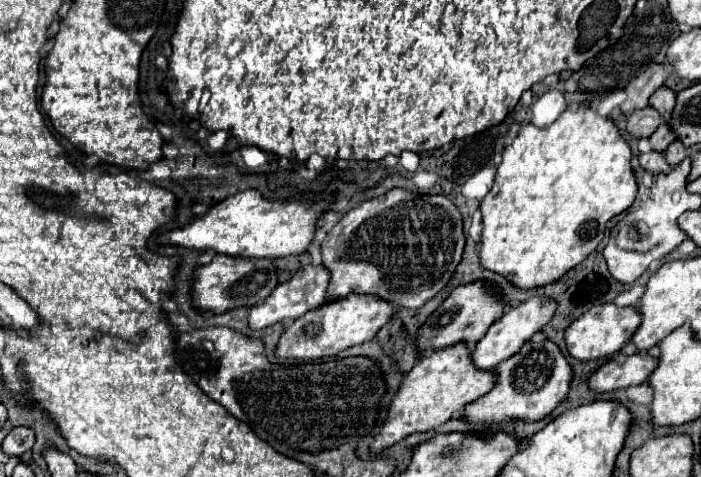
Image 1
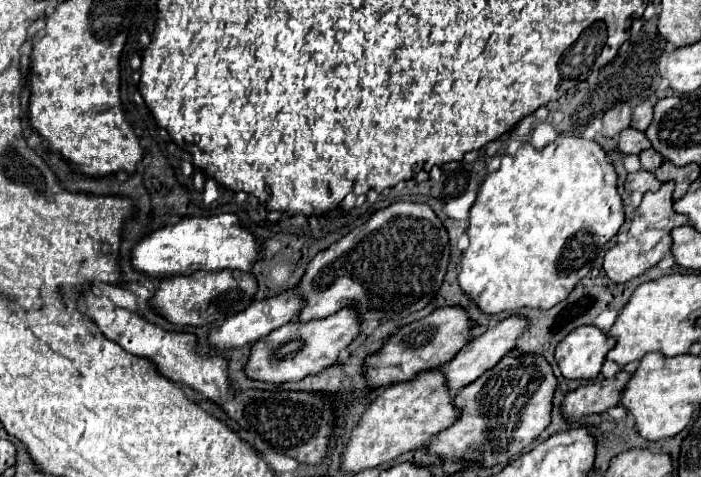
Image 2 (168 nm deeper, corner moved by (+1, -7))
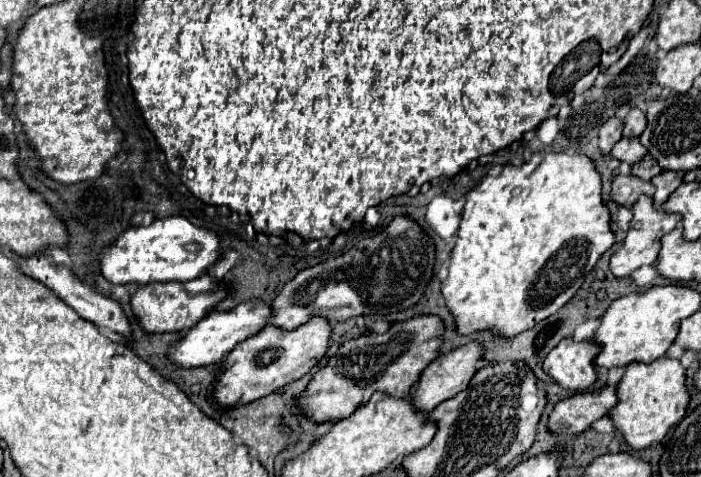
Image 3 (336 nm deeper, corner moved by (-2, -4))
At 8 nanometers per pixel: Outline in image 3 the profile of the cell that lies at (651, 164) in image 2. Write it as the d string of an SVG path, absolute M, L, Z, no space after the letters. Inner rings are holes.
M646 155L646 157L640 159L636 165L632 165L630 173L632 173L634 177L640 177L642 181L650 181L654 175L660 173L660 169L658 169L656 159L654 159L652 155Z

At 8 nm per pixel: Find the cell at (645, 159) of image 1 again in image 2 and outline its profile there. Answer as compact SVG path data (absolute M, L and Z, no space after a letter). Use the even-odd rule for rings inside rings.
M637 170L637 172L631 172L631 174L627 174L627 180L625 180L625 188L627 190L641 190L641 192L647 192L647 190L651 190L651 192L655 192L655 190L659 190L661 188L661 182L659 180L655 180L655 176L653 176L653 172L649 172L649 170Z

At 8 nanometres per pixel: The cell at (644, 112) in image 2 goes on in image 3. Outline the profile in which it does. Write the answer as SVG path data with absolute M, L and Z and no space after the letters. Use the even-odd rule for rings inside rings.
M632 107L630 113L624 117L624 133L622 137L640 137L646 129L646 113L638 107Z

